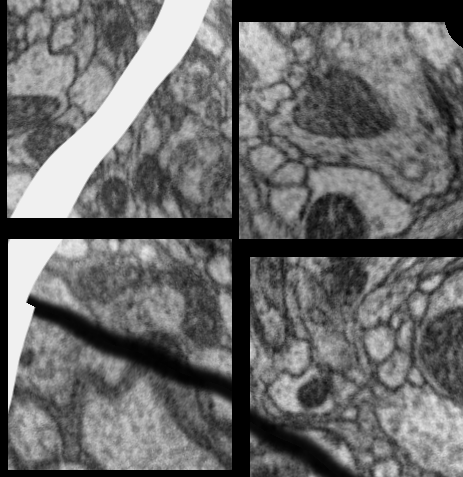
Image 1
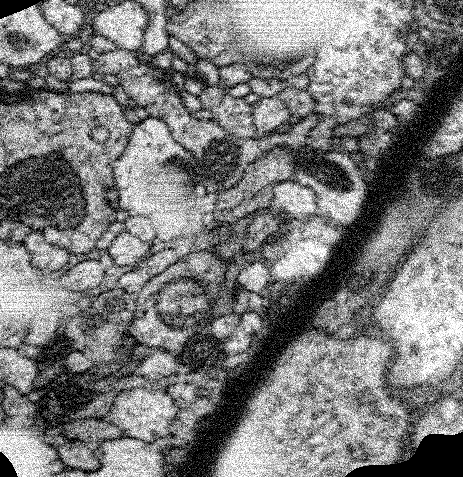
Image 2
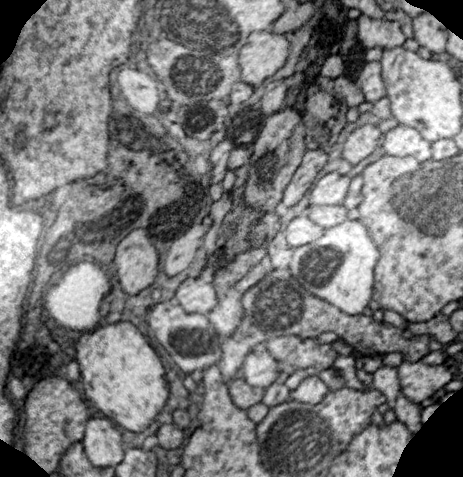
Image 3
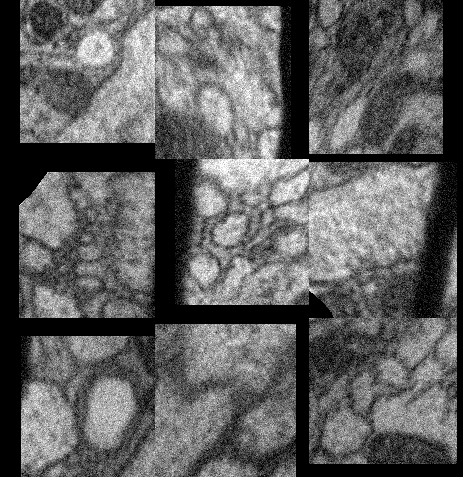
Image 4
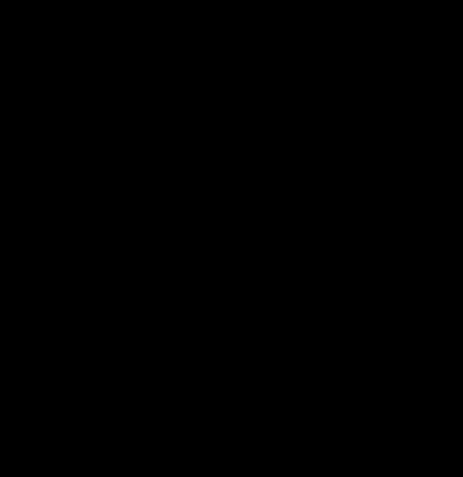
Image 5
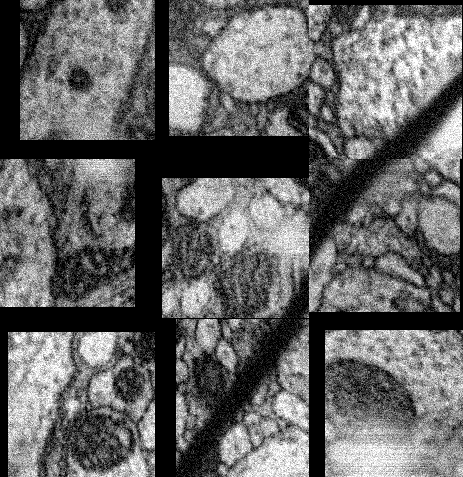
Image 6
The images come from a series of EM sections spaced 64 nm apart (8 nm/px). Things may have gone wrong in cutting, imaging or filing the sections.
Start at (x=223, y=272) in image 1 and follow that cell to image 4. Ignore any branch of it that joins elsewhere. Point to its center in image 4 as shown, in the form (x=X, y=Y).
(x=380, y=56)

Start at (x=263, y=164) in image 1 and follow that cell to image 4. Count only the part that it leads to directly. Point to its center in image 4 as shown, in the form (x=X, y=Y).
(x=203, y=268)

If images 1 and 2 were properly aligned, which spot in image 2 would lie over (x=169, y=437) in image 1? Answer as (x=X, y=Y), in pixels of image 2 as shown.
(x=421, y=270)

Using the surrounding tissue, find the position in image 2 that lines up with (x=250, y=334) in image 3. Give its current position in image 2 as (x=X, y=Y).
(x=261, y=147)

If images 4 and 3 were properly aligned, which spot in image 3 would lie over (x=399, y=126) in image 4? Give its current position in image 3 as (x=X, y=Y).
(x=152, y=203)

